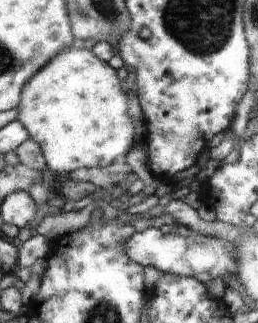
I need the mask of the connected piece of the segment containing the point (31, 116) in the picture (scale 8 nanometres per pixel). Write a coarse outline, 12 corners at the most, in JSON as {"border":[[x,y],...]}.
{"border":[[77,41],[16,108],[52,172],[134,146],[127,87]]}

